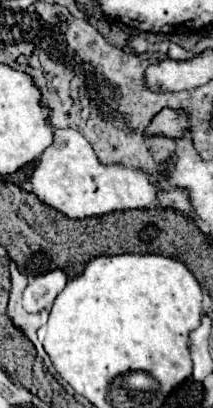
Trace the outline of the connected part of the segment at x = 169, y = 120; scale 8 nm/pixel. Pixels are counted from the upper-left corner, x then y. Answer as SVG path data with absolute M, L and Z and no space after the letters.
M165 108L153 118L153 124L149 124L147 132L149 134L163 134L163 136L181 136L187 128L189 128L189 124L187 124L185 114Z

